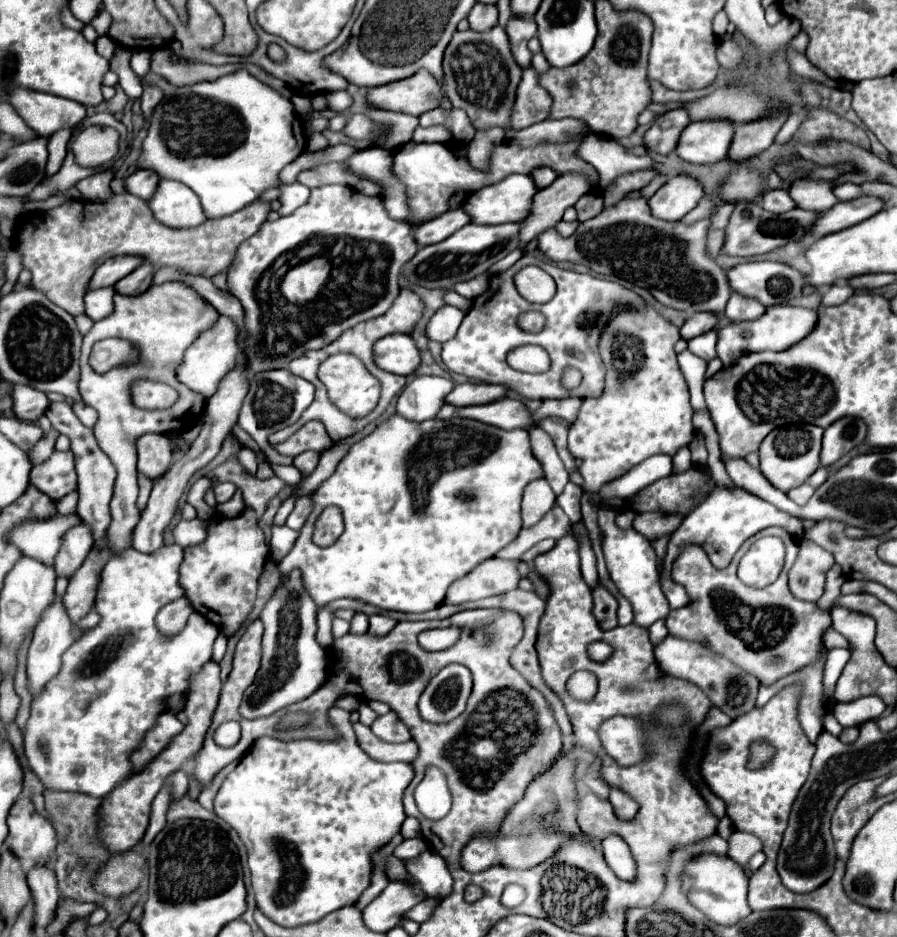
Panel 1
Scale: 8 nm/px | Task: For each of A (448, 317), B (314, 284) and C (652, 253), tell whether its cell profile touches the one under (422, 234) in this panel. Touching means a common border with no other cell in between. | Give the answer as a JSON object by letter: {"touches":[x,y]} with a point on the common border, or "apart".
{"A":"apart","B":{"touches":[413,237]},"C":"apart"}

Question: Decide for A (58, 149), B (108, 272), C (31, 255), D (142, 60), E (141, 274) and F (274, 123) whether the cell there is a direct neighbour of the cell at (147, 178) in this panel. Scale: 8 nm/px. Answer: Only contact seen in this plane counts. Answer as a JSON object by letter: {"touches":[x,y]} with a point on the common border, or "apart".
{"A":"apart","B":"apart","C":{"touches":[136,197]},"D":"apart","E":"apart","F":{"touches":[151,171]}}

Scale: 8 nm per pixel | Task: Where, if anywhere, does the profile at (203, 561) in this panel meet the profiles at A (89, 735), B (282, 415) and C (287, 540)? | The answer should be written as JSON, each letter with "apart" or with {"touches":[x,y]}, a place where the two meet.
{"A":{"touches":[178,573]},"B":"apart","C":{"touches":[268,549]}}

